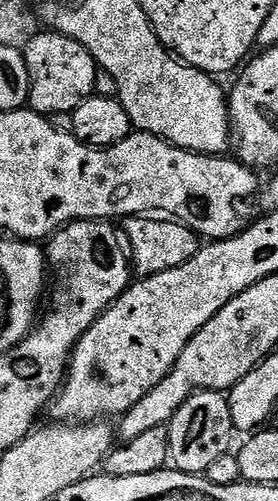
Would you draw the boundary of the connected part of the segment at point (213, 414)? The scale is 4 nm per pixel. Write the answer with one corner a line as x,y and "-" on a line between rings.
201,390
200,393
190,396
190,400
186,400
182,408
178,408
167,427
171,465
183,474
207,475
210,464
214,464
218,456
233,449
234,420
230,420
228,399
219,390

